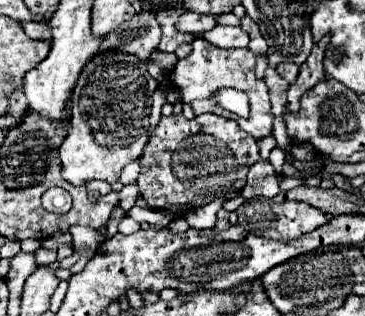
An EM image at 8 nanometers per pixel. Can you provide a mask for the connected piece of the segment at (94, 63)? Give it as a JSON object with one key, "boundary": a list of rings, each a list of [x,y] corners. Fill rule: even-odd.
{"boundary":[[[121,50],[95,54],[85,64],[71,96],[73,128],[59,148],[63,178],[71,184],[99,178],[107,180],[113,190],[121,190],[123,184],[117,184],[117,180],[123,166],[143,154],[155,90],[155,78],[147,72],[147,64],[135,54]]]}

